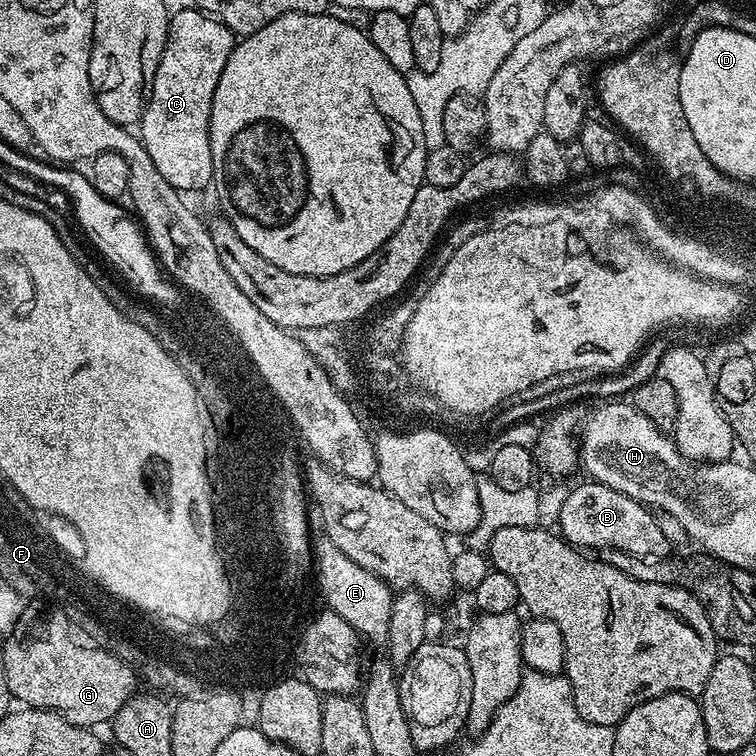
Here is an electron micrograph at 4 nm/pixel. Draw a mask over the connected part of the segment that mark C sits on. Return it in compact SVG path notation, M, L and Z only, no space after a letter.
M189 6L184 8L180 13L171 17L168 26L168 44L164 48L162 54L162 62L158 62L156 73L154 74L154 82L152 83L152 92L148 96L148 104L144 107L144 117L140 119L138 125L138 135L144 143L144 148L150 154L150 158L154 161L154 166L158 166L158 174L162 174L162 178L166 178L166 182L170 182L170 186L174 186L177 192L181 194L189 194L188 192L196 192L199 188L209 187L212 184L212 155L210 154L210 110L214 102L214 90L218 90L218 78L222 78L222 70L226 70L226 62L230 58L234 47L234 33L227 28L217 17L195 7Z

